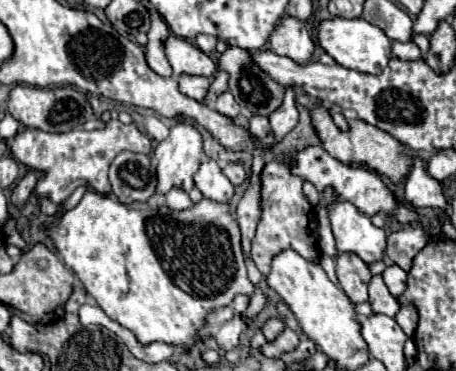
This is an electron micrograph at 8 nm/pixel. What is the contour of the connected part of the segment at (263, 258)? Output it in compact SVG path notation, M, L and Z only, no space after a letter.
M269 161L261 173L261 221L257 225L257 235L251 245L251 257L257 263L259 271L267 275L271 271L271 261L285 249L293 249L303 255L307 261L319 261L319 233L317 233L317 217L313 213L313 205L307 201L303 193L303 179L293 175L289 167L279 167L279 163Z

